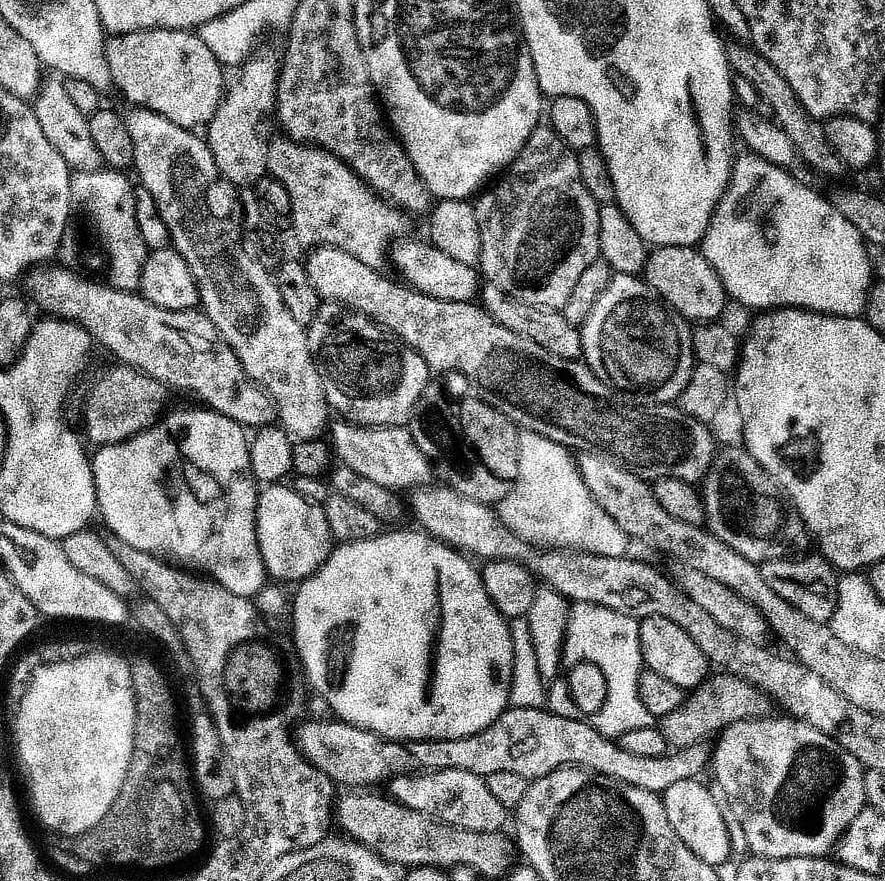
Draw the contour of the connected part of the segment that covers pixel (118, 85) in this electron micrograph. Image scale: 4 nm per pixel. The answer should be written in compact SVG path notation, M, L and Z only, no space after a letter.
M151 29L112 36L107 39L106 56L115 89L120 90L133 107L146 108L154 113L162 114L175 125L183 128L198 130L208 125L216 116L226 96L226 85L224 86L226 72L223 65L214 53L207 49L200 36L190 30Z

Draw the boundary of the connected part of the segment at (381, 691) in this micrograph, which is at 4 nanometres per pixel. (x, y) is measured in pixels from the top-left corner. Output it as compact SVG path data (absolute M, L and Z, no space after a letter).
M415 530L415 531L416 531L416 532L388 532L388 531L385 531L385 532L384 532L384 533L383 533L383 534L381 534L381 535L379 535L379 536L375 536L375 537L374 537L374 538L370 538L370 539L369 539L369 540L367 540L367 541L366 541L366 542L354 542L354 543L353 543L353 544L342 544L342 545L339 545L339 546L336 546L336 547L333 547L333 549L332 549L332 555L331 555L331 556L330 556L330 557L329 557L329 559L328 559L328 560L327 560L327 561L325 561L325 563L324 563L324 564L323 564L323 565L322 565L322 566L321 566L321 568L320 568L320 569L319 569L319 570L317 570L317 572L316 572L316 573L315 573L315 574L313 574L313 576L311 576L311 577L309 577L309 578L308 578L308 579L307 579L307 580L305 580L305 581L304 581L304 582L303 582L303 583L301 583L301 584L300 584L300 585L299 585L299 587L297 587L297 588L296 588L296 589L295 589L295 590L297 590L297 592L296 592L296 600L295 600L295 596L294 596L294 603L293 603L293 604L292 604L292 605L291 605L291 608L290 608L290 617L291 617L291 616L292 616L292 624L293 624L293 626L294 626L294 627L296 627L296 648L297 648L297 650L298 650L298 651L300 651L300 660L301 660L301 662L302 662L302 663L304 663L304 672L305 672L305 674L306 674L306 675L308 675L308 680L309 680L309 682L310 682L310 683L312 683L312 684L313 684L313 686L314 686L314 687L316 687L316 690L318 690L318 692L319 692L319 695L321 695L321 696L325 696L325 697L326 697L326 699L328 699L328 700L329 700L329 702L330 702L330 706L331 706L331 707L332 707L332 708L333 708L333 710L334 710L334 712L335 712L335 715L336 715L336 716L337 716L337 717L339 717L339 719L340 719L340 720L341 720L341 721L343 721L343 723L346 723L346 724L353 724L353 725L354 725L354 726L358 726L358 727L359 727L359 728L365 728L365 729L366 729L366 730L370 730L370 731L371 731L371 732L377 732L377 734L379 734L379 735L380 735L380 736L385 736L385 737L386 737L386 739L387 739L387 740L457 740L457 739L458 739L458 738L466 738L466 737L467 737L467 736L473 736L473 735L474 735L474 734L478 734L478 733L479 733L479 732L485 732L485 731L486 731L486 730L487 730L487 728L489 728L489 726L491 726L491 725L492 725L492 723L494 723L494 721L496 721L496 719L498 719L498 718L499 718L499 716L502 716L502 715L504 715L504 713L505 713L505 712L507 712L507 711L508 711L508 709L509 709L509 707L510 707L510 705L509 705L509 696L510 696L510 694L511 694L511 680L512 680L512 663L513 663L513 662L514 662L514 642L513 642L513 641L512 641L512 629L511 629L511 627L510 627L510 624L509 624L509 621L507 621L507 620L505 620L505 619L504 619L504 616L503 616L503 615L502 615L502 614L501 614L501 612L500 612L500 611L499 611L499 610L497 610L497 608L496 608L496 607L495 607L495 606L494 606L494 602L493 602L493 601L492 601L492 599L491 599L491 598L490 598L490 594L486 594L486 586L485 586L485 585L484 585L484 577L483 577L483 575L482 575L482 572L481 572L481 569L480 569L480 568L479 568L479 567L477 567L477 568L475 568L475 566L474 566L474 565L472 565L472 564L475 564L475 563L473 563L473 561L472 561L472 560L471 560L471 559L469 559L469 557L468 557L468 556L467 556L467 555L464 555L464 554L461 554L461 553L460 553L460 552L459 552L459 551L457 551L457 549L454 549L454 548L450 548L450 547L448 547L448 545L447 545L447 544L445 544L445 543L444 543L444 541L442 541L442 540L435 540L435 539L434 539L434 537L432 537L432 536L430 536L430 535L428 535L428 533L427 533L427 532L425 532L425 531L423 531L423 530Z

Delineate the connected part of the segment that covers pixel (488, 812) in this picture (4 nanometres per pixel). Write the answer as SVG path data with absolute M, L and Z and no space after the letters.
M466 770L422 772L414 776L398 776L391 781L391 799L410 810L432 816L442 823L453 824L462 830L499 832L510 820L510 808L494 798L487 779Z

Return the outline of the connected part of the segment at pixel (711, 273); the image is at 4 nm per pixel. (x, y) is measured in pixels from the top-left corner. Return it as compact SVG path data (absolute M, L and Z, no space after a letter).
M656 248L648 257L646 277L648 284L677 312L695 322L716 322L730 305L728 291L724 289L722 278L710 266L703 251L696 248Z

